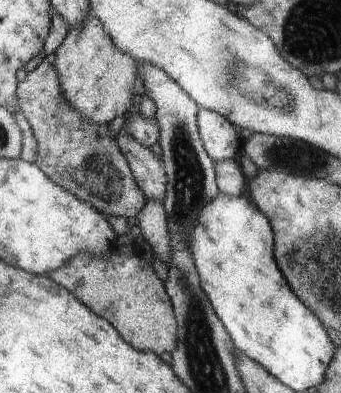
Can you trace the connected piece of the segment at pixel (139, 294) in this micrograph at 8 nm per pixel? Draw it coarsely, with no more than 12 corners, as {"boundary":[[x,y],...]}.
{"boundary":[[79,253],[46,277],[134,349],[176,349],[161,268]]}

